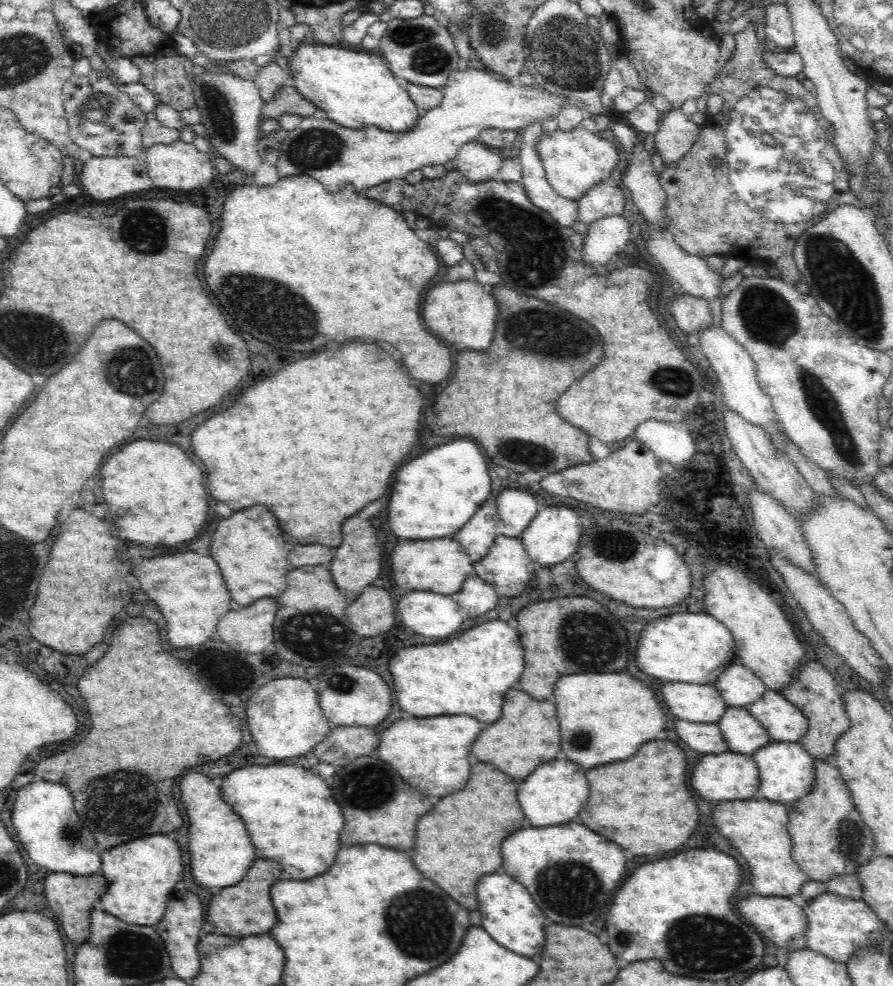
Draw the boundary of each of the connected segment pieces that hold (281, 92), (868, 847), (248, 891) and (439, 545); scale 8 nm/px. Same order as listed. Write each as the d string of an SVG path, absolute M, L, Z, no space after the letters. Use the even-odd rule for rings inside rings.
M282 86L274 92L274 96L263 104L262 118L278 119L283 114L299 114L310 117L315 106L306 100L293 86Z
M813 758L813 765L813 788L805 797L798 798L787 807L786 828L793 845L792 859L811 881L826 884L834 877L856 875L857 867L869 862L876 847L870 827L858 814L834 759Z
M258 860L248 870L248 876L242 880L240 886L228 888L228 890L220 890L222 894L212 896L212 900L208 904L208 908L210 908L208 910L208 922L218 928L216 934L244 938L244 936L252 936L252 934L266 934L276 924L276 916L272 916L274 910L272 910L272 904L270 904L270 898L268 898L268 888L270 888L272 880L266 878L266 876L270 872L276 872L276 864ZM260 912L264 916L260 916ZM220 914L224 914L224 916L220 916ZM250 914L254 914L254 916L250 916Z
M444 537L434 542L404 542L398 544L390 554L392 580L406 590L428 590L436 594L451 595L461 589L473 562L454 538Z

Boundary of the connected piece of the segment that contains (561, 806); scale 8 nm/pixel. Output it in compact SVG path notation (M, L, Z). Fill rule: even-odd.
M554 760L552 764L546 762L537 768L538 770L534 770L518 788L518 802L528 822L536 828L542 828L542 826L554 826L572 820L588 800L586 770L582 770L578 764L570 760L562 760L562 762Z

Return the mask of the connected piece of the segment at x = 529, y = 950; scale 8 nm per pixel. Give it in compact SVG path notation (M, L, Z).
M486 874L478 882L478 908L482 915L481 927L500 946L516 954L542 954L544 946L544 914L532 902L528 890L512 880L508 874Z

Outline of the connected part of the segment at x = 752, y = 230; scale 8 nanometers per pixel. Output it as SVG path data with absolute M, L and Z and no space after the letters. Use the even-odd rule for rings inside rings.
M751 19L744 25L744 30L733 35L735 47L730 57L714 74L714 80L708 83L706 95L718 95L723 100L721 110L711 115L714 128L701 128L698 138L677 164L674 167L664 165L663 170L657 173L666 193L662 217L666 219L666 228L675 236L675 241L686 254L698 255L703 259L713 254L723 254L745 260L749 264L775 264L782 272L778 279L795 286L801 274L793 261L793 248L802 230L808 228L808 220L824 212L833 192L833 202L830 202L832 208L841 204L860 206L860 202L850 190L846 190L846 176L844 180L836 180L832 185L835 172L846 172L842 158L830 156L826 160L822 157L824 146L833 142L835 128L814 107L813 102L816 100L811 98L813 91L804 87L801 77L781 77L762 61L755 22ZM718 132L724 132L722 140ZM724 145L727 162L704 158L706 150L718 152L720 148L720 152L724 152Z

